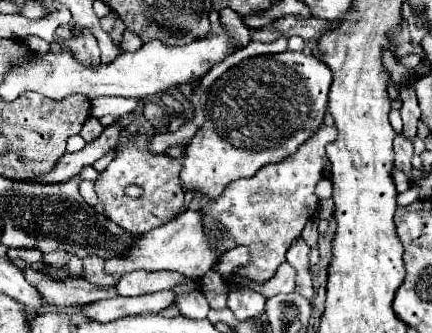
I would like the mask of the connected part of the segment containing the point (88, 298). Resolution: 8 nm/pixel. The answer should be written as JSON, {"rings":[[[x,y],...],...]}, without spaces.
{"rings":[[[26,269],[24,277],[40,293],[44,307],[50,309],[62,309],[68,305],[88,305],[116,295],[114,287],[102,289],[90,283],[80,283],[80,279],[54,279],[36,269]]]}

